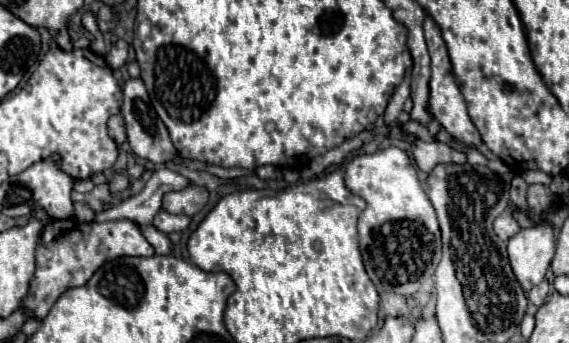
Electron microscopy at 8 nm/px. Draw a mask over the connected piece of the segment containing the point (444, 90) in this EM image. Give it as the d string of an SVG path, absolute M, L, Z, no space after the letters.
M431 16L425 18L423 22L423 28L425 28L425 38L427 38L427 46L429 46L429 54L431 54L431 82L429 82L429 88L431 88L431 94L429 94L429 112L433 114L433 118L447 130L447 134L465 144L465 146L477 146L481 142L481 136L477 132L477 128L473 126L469 114L467 114L467 106L465 106L465 100L463 100L463 94L453 78L453 72L451 72L451 62L449 62L449 56L447 56L447 46L441 38L441 30L439 26L433 22Z

